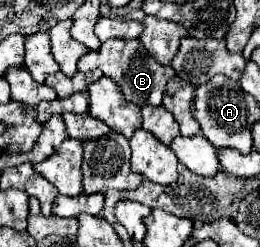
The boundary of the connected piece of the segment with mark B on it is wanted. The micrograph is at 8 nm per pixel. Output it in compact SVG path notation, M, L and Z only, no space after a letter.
M105 40L99 46L99 50L87 52L77 64L79 72L91 72L95 68L103 70L103 74L119 86L121 94L125 94L125 98L129 102L135 102L139 108L141 106L159 106L163 100L165 84L175 76L175 70L171 66L159 66L155 62L155 58L151 58L151 54L147 54L141 40Z

